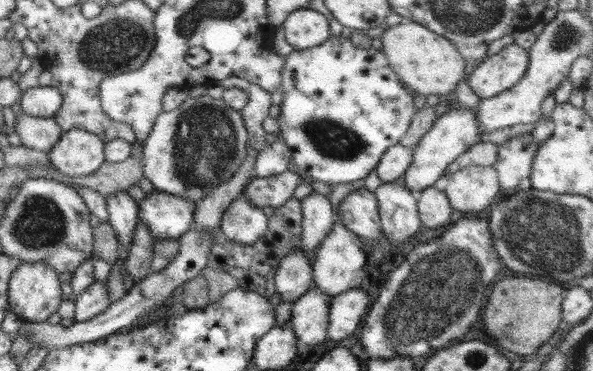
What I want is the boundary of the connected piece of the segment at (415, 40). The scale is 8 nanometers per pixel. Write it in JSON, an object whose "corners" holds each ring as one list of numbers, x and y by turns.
{"corners":[[404,21,394,26,386,26,379,36,389,64,397,77,410,89,419,94,454,94,457,84,467,77,469,66,457,47,444,36,413,21]]}

